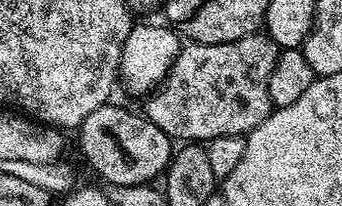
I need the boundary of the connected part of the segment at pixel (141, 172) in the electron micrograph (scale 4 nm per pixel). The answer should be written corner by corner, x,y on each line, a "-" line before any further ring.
107,103
96,107
88,119
77,130
78,145
82,148
82,157
107,181
107,186
115,185
149,185
157,182
165,174
167,167
170,165
172,156
172,139
156,123
152,123
141,112
133,113
130,109
125,109
122,105

